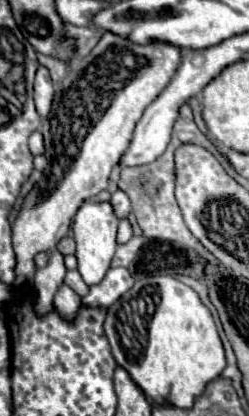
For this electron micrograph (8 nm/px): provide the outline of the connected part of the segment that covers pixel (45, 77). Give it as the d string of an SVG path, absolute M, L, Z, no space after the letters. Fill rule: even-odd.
M40 66L36 72L36 82L34 82L34 102L36 102L36 110L42 118L46 118L46 114L50 112L52 98L54 98L54 88L52 88L50 74L44 66Z

